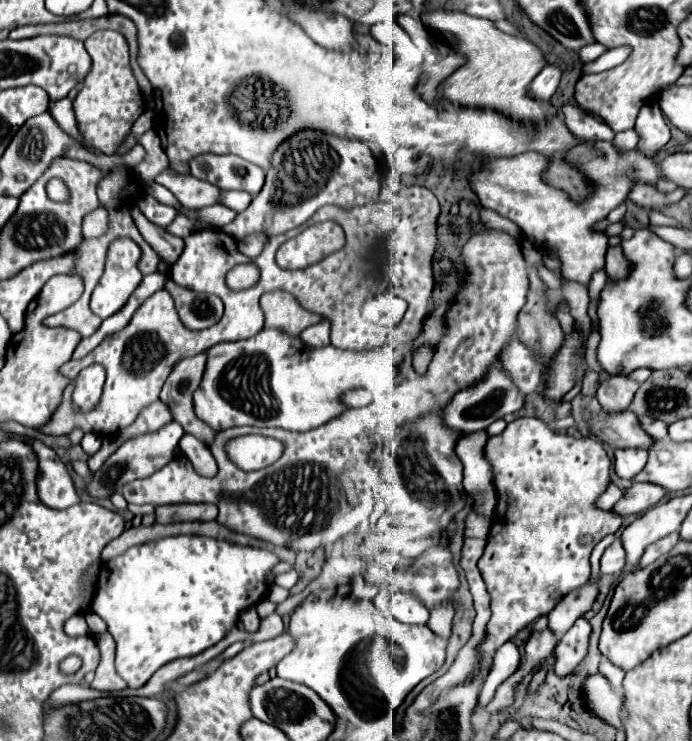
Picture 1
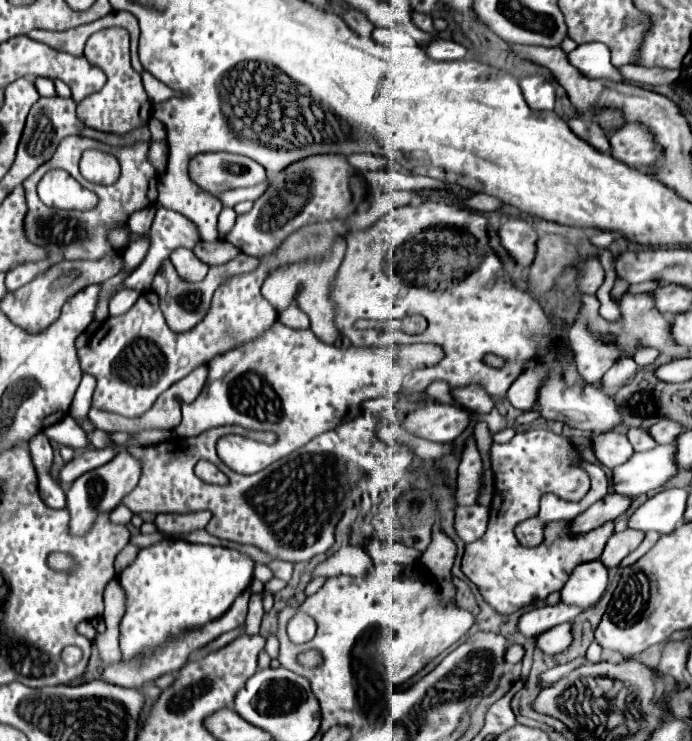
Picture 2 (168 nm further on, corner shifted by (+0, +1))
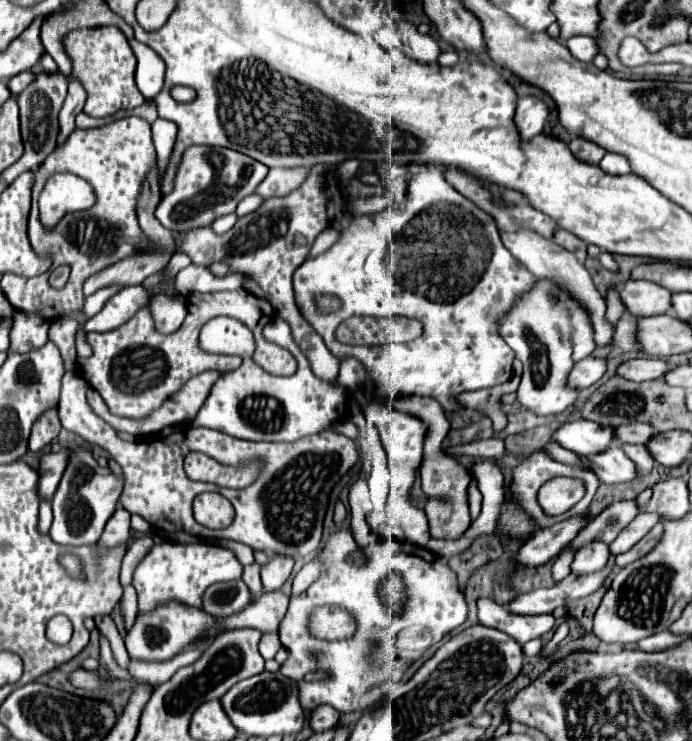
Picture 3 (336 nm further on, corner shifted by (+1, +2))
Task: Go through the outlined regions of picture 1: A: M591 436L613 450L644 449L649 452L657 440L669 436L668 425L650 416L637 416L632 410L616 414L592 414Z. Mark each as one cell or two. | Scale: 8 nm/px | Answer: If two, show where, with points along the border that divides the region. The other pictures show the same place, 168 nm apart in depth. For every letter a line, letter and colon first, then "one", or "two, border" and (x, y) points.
A: two, border (638, 416), (640, 426), (656, 440)

